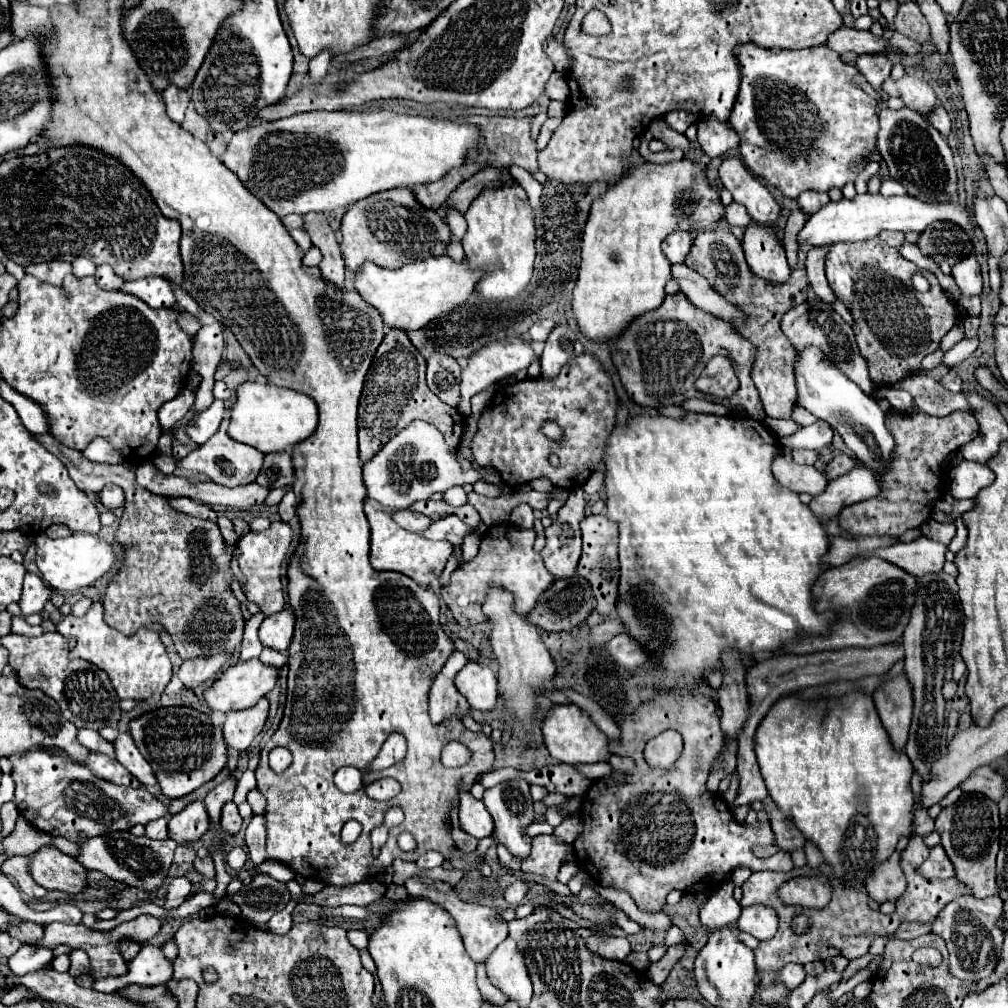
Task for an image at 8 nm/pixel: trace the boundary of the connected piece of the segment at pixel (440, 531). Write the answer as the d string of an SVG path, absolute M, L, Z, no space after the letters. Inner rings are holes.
M449 515L441 521L433 521L429 525L429 529L423 531L423 537L427 539L447 539L453 545L461 543L463 537L469 533L469 527L457 517L457 515Z

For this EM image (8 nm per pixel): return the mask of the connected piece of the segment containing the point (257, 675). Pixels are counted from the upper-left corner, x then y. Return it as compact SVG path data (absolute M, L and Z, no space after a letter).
M251 659L251 661L239 661L235 665L231 665L227 671L223 671L215 683L205 689L203 697L205 703L211 711L241 711L241 709L249 709L253 705L257 705L257 701L261 697L265 697L277 683L277 669L273 667L265 667L261 665L259 659Z

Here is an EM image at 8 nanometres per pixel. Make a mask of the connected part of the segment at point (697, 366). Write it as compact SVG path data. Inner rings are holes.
M683 293L667 295L659 309L643 313L643 317L631 321L631 325L627 325L627 333L623 333L623 337L611 345L611 355L629 397L633 397L639 405L653 409L679 405L683 399L695 397L695 381L705 369L707 361L715 355L729 357L741 383L737 393L731 397L729 407L739 405L749 417L757 421L765 419L757 387L751 381L751 367L755 359L753 345L729 323L699 311L699 307L695 307Z

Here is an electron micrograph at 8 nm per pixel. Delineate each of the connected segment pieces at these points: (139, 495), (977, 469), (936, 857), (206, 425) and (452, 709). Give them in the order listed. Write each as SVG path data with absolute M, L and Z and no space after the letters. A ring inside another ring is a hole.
M49 433L33 437L63 461L71 479L84 492L98 493L109 483L125 491L125 511L115 533L117 543L125 549L125 559L119 573L109 581L102 600L105 623L125 635L135 633L137 625L159 623L173 637L181 659L209 657L219 651L233 651L237 655L245 619L231 591L233 557L227 553L227 543L217 523L181 513L163 497L139 487L135 471L125 463L93 463L81 451L63 447Z
M961 461L957 467L949 471L949 483L947 483L947 493L953 495L955 499L975 499L977 493L991 485L995 481L995 473L987 465L975 465L975 461Z
M937 845L931 849L931 855L921 865L919 871L923 877L929 877L929 879L949 879L949 877L953 877L955 867L951 865L951 859L947 857L945 849L941 849L941 845Z
M213 401L205 411L197 413L191 421L191 425L187 427L187 437L197 443L203 445L211 435L217 433L221 421L223 421L223 413L225 413L225 403L223 401Z
M455 651L447 659L441 673L435 677L431 695L429 695L429 715L431 715L433 723L445 723L453 717L463 719L465 715L469 715L471 705L467 703L467 699L463 695L459 695L459 691L453 685L455 675L463 669L463 665L467 661L469 659L463 653Z

